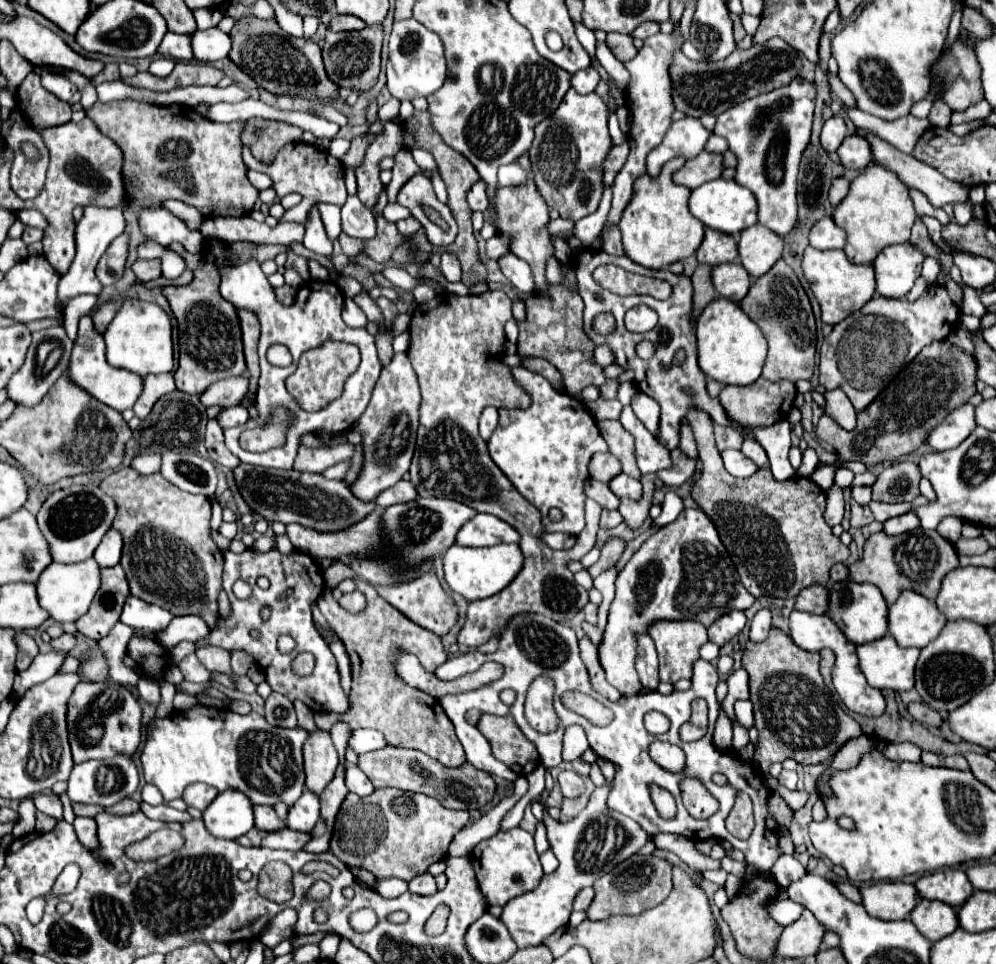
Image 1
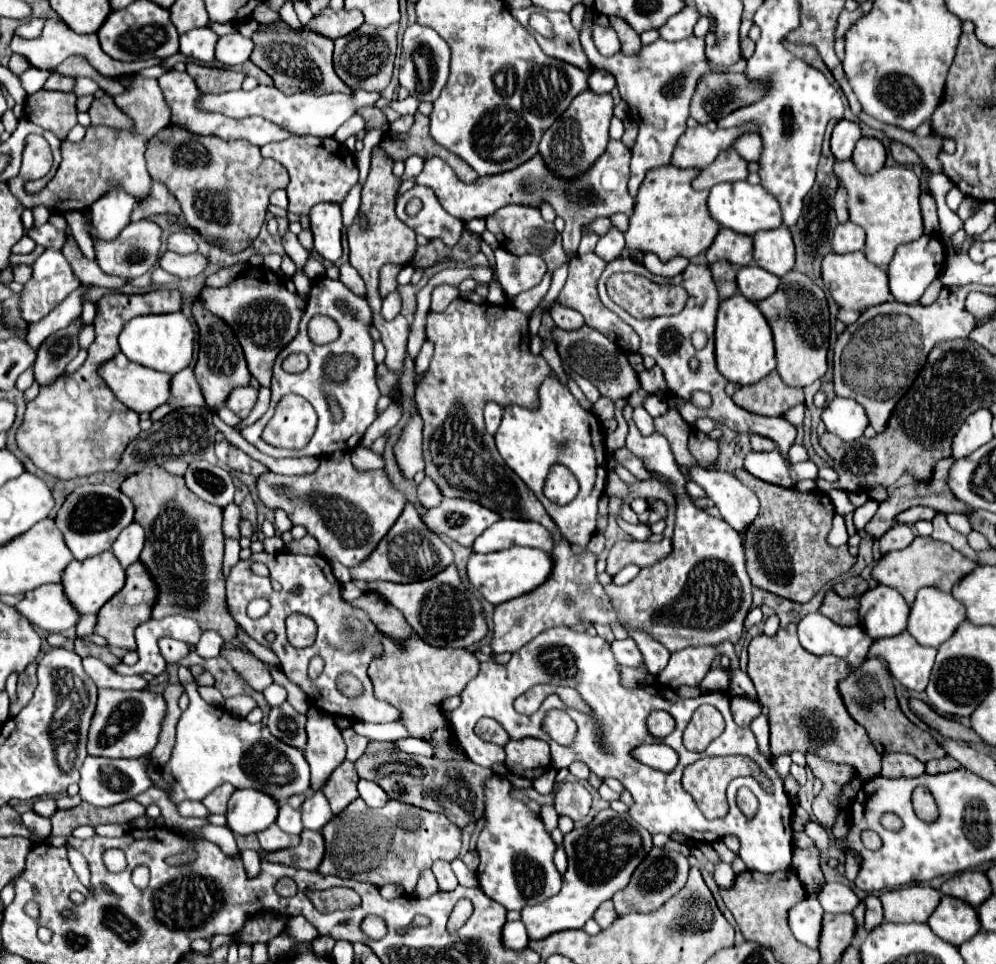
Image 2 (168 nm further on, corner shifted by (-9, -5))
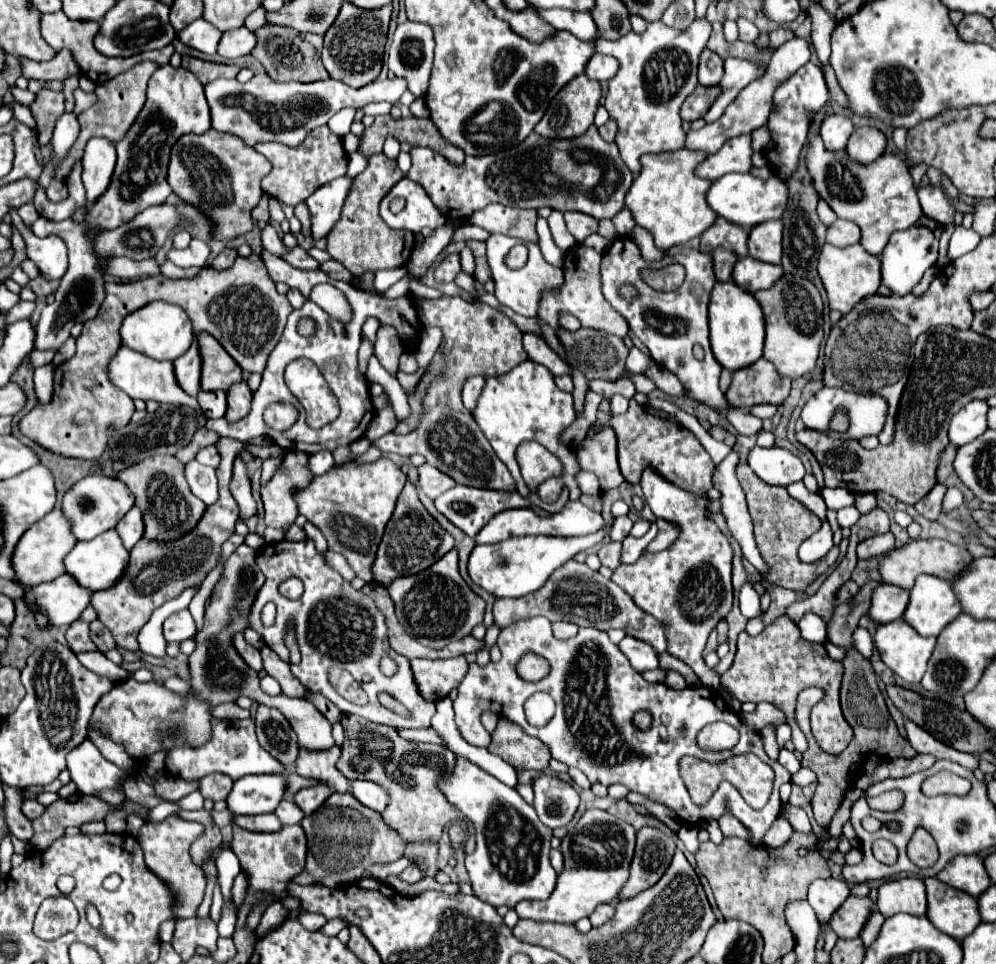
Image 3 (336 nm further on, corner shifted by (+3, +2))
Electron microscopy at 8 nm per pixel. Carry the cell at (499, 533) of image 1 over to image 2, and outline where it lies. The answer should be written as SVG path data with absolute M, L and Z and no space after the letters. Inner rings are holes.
M500 519L488 527L474 543L476 553L494 553L514 545L552 551L554 537L540 523L520 519Z

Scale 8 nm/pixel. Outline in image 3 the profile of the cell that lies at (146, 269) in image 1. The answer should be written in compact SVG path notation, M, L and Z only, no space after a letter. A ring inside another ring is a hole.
M164 262L160 266L160 274L166 278L192 278L196 276L196 272L200 272L198 268L178 268L172 262Z

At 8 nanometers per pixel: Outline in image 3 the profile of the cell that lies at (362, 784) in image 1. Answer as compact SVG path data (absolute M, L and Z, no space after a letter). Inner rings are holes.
M354 780L352 782L352 794L358 798L358 802L362 802L364 806L376 810L376 812L384 812L386 804L388 804L388 794L384 794L384 790L368 780Z

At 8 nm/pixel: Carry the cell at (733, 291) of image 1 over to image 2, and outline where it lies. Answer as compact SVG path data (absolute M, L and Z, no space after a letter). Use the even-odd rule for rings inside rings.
M748 265L738 271L738 289L750 301L762 301L770 297L780 285L780 279L758 265Z

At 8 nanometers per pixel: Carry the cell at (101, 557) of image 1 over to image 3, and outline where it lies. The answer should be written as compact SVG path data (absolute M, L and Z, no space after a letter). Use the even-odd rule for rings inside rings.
M132 508L118 524L116 524L116 532L124 544L126 550L130 550L140 538L142 538L142 532L144 532L144 524L142 524L142 518L140 518L140 510Z

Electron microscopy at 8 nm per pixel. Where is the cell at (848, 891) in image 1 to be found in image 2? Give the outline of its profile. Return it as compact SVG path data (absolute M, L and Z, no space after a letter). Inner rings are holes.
M870 895L864 899L866 903L866 931L876 929L876 925L884 923L884 915L882 915L882 903L876 895Z

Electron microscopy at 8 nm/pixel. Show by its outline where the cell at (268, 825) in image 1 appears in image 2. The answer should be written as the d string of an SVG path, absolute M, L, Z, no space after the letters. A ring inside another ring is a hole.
M282 803L276 823L280 825L282 831L292 833L292 835L300 835L302 829L304 829L302 827L302 813L298 809L292 809L288 803Z

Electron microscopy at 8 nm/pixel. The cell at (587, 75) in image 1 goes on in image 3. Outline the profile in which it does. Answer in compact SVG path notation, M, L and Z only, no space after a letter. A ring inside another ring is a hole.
M594 54L586 64L586 76L596 82L606 82L616 74L618 68L620 68L620 64L616 62L616 58Z

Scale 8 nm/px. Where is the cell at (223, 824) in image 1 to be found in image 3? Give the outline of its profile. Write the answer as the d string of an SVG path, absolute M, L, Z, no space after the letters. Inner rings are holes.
M244 776L234 782L226 798L232 816L256 816L274 812L284 796L282 776Z

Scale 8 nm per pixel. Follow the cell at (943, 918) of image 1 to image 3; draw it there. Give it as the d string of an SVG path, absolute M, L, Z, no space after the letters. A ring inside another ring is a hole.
M926 878L926 894L928 894L928 920L944 934L954 940L962 940L968 932L980 924L980 914L976 910L976 898L970 894L962 894L938 878Z

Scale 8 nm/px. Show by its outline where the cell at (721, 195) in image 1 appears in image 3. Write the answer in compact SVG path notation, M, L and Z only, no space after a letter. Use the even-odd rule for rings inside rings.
M726 174L714 180L710 190L706 192L706 202L718 216L746 228L780 218L786 208L786 200L788 200L788 188L776 176L770 176L768 180L760 180L750 174Z

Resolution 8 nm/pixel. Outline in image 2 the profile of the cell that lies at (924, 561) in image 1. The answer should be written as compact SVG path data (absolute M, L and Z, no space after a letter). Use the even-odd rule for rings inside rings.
M916 537L906 549L892 551L892 553L884 555L880 559L880 563L874 567L872 577L878 583L882 583L882 585L888 585L888 587L898 589L902 593L902 597L906 599L906 603L912 605L914 599L916 599L918 589L928 587L928 585L936 585L940 589L952 591L954 583L960 581L964 575L968 575L972 569L976 569L976 565L978 565L976 561L972 561L972 559L964 557L962 553L954 551L948 543L934 541L930 537ZM944 569L946 569L946 573L944 573Z

